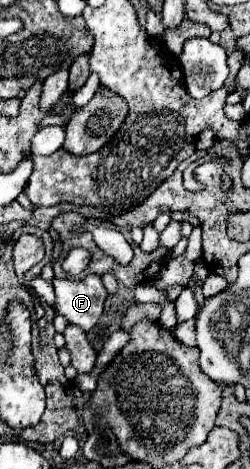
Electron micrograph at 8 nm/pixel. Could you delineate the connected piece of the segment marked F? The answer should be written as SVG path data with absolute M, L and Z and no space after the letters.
M87 275L81 281L53 279L55 287L55 311L63 315L71 325L91 331L103 315L107 291L99 275Z

